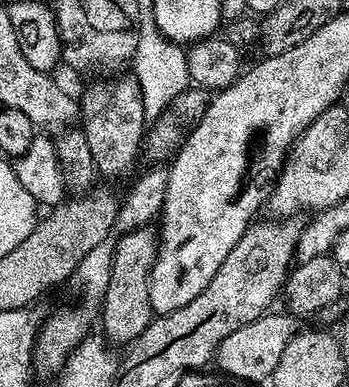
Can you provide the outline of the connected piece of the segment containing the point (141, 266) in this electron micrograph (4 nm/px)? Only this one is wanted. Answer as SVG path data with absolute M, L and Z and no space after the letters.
M151 226L138 227L134 231L127 231L119 236L120 240L115 240L112 251L112 268L110 269L110 285L106 285L106 293L98 308L102 334L109 343L113 345L131 344L133 339L139 335L152 323L154 312L150 305L150 273L156 260L156 249L158 246L158 235Z

